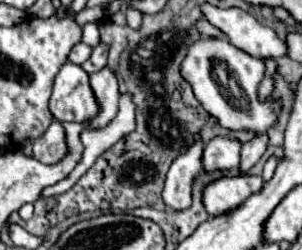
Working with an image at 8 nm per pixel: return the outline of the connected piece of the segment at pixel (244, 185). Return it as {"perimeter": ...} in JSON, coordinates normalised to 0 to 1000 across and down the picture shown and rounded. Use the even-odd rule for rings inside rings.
{"perimeter":[[[775,704],[709,720],[675,752],[675,824],[695,864],[748,856],[748,840],[775,840],[775,824],[801,824],[828,776],[854,776],[868,760],[868,704]]]}

